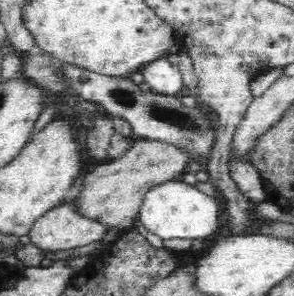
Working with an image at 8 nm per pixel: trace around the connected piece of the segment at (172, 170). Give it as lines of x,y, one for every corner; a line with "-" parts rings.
160,140
132,141
130,149
122,157
94,165
84,175
82,189
69,198
73,198
74,203
77,203
78,212
83,216
97,220
112,229
126,231
133,228
146,193
149,193
152,187
180,175
187,169
186,165
190,161
194,159
174,143

